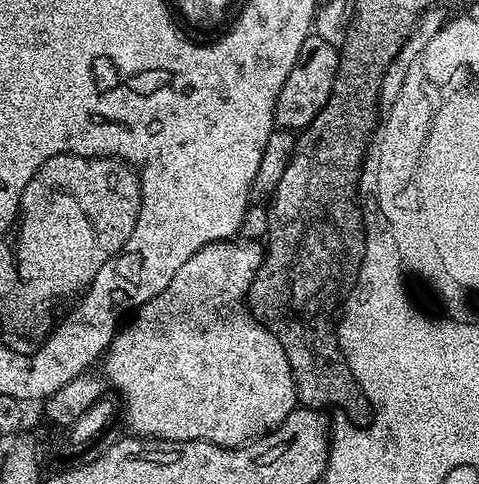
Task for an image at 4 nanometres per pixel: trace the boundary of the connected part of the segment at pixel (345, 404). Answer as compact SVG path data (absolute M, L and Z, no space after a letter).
M322 341L322 345L286 345L284 353L293 371L298 402L303 408L320 411L324 407L340 407L343 414L351 417L350 422L355 429L366 429L371 425L371 412L362 401L361 393L349 382L344 367L337 362L337 354L334 354L330 341Z

